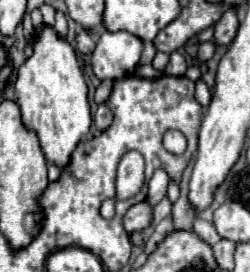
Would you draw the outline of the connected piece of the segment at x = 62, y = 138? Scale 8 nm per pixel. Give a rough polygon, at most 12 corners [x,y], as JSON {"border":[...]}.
{"border":[[44,25],[16,103],[60,169],[90,131],[76,51]]}

